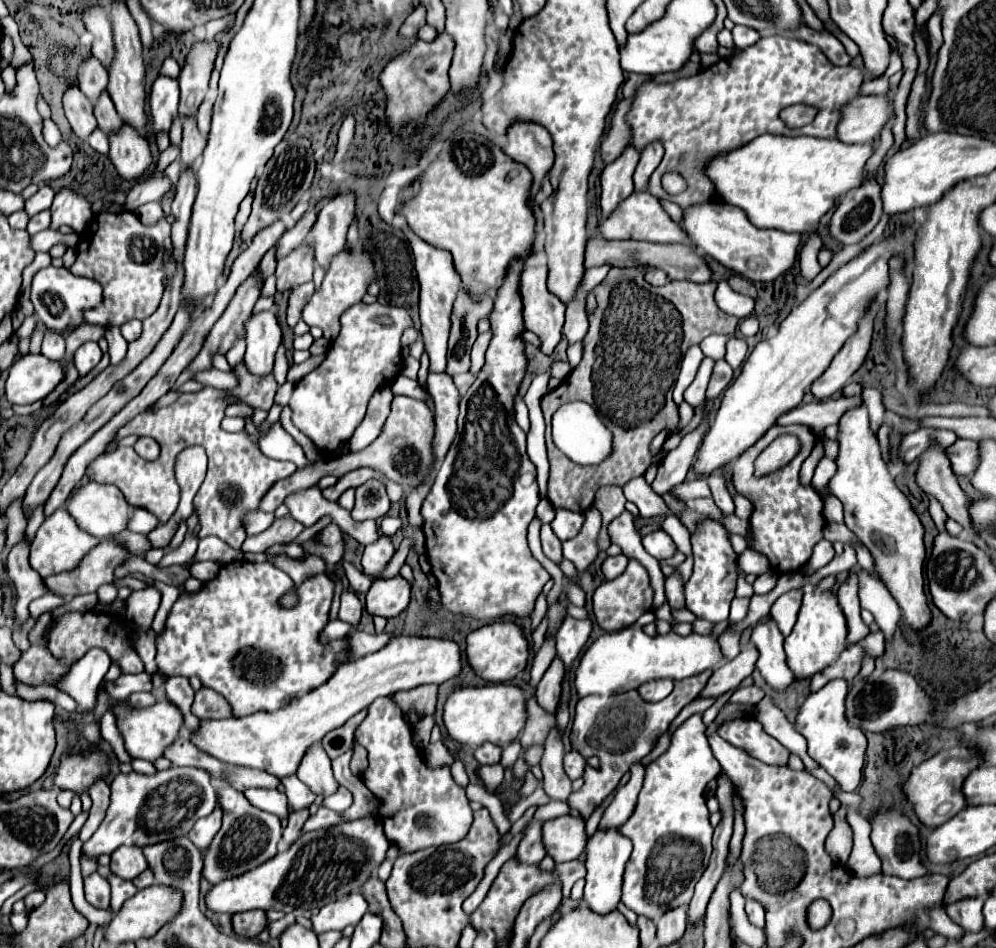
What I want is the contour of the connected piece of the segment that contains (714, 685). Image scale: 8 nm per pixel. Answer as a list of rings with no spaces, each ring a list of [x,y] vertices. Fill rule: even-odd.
[[[749,643],[745,649],[741,649],[741,653],[733,661],[725,663],[721,669],[713,673],[713,677],[705,685],[705,691],[701,691],[701,697],[719,697],[729,689],[731,691],[737,689],[743,683],[743,679],[747,679],[753,673],[757,659],[759,651],[755,645]]]

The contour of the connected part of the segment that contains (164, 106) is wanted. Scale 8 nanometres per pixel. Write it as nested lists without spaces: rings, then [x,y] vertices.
[[[159,75],[149,95],[149,119],[153,133],[169,131],[171,123],[179,117],[179,83],[173,77]]]

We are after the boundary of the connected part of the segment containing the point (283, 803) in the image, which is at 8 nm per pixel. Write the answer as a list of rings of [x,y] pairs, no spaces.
[[[245,789],[243,793],[249,799],[249,803],[253,803],[259,809],[277,813],[281,819],[285,819],[289,815],[287,797],[283,793],[279,793],[277,789]]]

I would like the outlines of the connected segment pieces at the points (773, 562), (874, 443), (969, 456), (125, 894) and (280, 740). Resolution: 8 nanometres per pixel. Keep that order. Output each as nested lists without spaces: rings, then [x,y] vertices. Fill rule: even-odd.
[[[773,425],[749,451],[745,451],[745,455],[741,455],[741,459],[737,459],[733,463],[733,485],[739,493],[743,493],[753,503],[753,513],[749,519],[749,525],[751,525],[749,547],[763,553],[769,559],[771,569],[779,575],[801,571],[805,567],[805,563],[809,561],[811,549],[815,547],[815,543],[819,543],[823,539],[825,519],[821,517],[821,509],[823,509],[821,497],[815,493],[815,489],[811,485],[801,485],[801,481],[799,481],[801,463],[809,457],[813,447],[815,447],[815,437],[809,427],[805,427],[805,425],[787,425],[787,427]],[[783,433],[795,433],[797,437],[801,437],[801,441],[803,441],[801,453],[795,457],[795,461],[789,467],[783,467],[775,475],[755,477],[753,475],[755,457],[763,451],[763,447],[767,447],[767,443],[771,443],[775,437],[779,437]]]
[[[865,405],[847,411],[839,425],[839,457],[835,461],[837,475],[831,479],[829,489],[845,507],[845,525],[871,551],[877,577],[897,599],[905,625],[911,631],[923,631],[927,625],[931,625],[933,619],[923,581],[923,525],[911,509],[909,499],[893,483],[893,477],[881,459],[879,441],[869,429],[869,415]]]
[[[957,439],[947,449],[947,455],[953,463],[955,475],[973,475],[979,463],[979,441]]]
[[[109,875],[107,881],[109,881],[109,885],[111,885],[111,911],[117,913],[117,911],[121,909],[121,905],[123,905],[129,897],[133,897],[133,895],[137,893],[137,889],[133,887],[131,881],[119,879],[117,875]]]
[[[393,637],[383,649],[345,663],[337,673],[313,689],[309,695],[291,701],[275,713],[253,713],[241,719],[207,719],[199,729],[189,733],[189,741],[213,755],[215,759],[231,765],[245,765],[263,769],[275,777],[289,777],[297,773],[297,767],[313,743],[323,735],[341,727],[349,717],[369,707],[375,699],[393,695],[403,689],[413,689],[423,683],[443,683],[461,673],[459,645],[447,639],[431,637]]]

